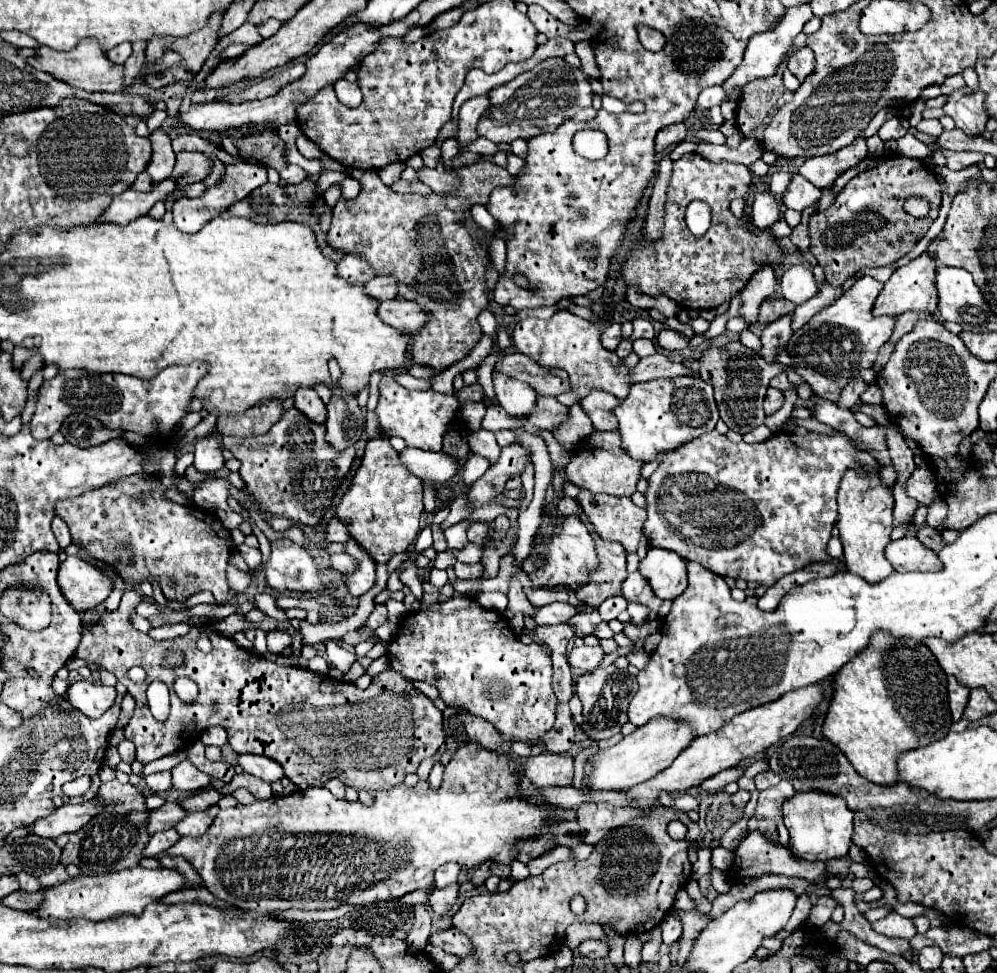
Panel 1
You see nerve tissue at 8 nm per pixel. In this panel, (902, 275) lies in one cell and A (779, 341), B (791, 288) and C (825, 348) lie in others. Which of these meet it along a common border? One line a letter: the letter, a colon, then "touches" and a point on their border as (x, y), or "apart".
A: apart
B: apart
C: touches (874, 303)

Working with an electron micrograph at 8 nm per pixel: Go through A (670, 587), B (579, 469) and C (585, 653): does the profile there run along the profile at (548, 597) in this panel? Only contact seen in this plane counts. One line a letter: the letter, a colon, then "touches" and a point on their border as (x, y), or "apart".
A: apart
B: apart
C: apart

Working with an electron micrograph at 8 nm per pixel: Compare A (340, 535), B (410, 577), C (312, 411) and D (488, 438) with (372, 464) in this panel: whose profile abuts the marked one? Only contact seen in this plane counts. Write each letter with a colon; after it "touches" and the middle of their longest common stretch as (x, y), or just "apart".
A: touches (345, 525)
B: apart
C: apart
D: apart

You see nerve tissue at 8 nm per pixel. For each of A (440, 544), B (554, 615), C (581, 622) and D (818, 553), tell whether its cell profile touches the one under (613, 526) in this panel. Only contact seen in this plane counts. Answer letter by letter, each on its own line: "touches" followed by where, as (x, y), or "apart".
A: apart
B: apart
C: apart
D: touches (644, 521)

